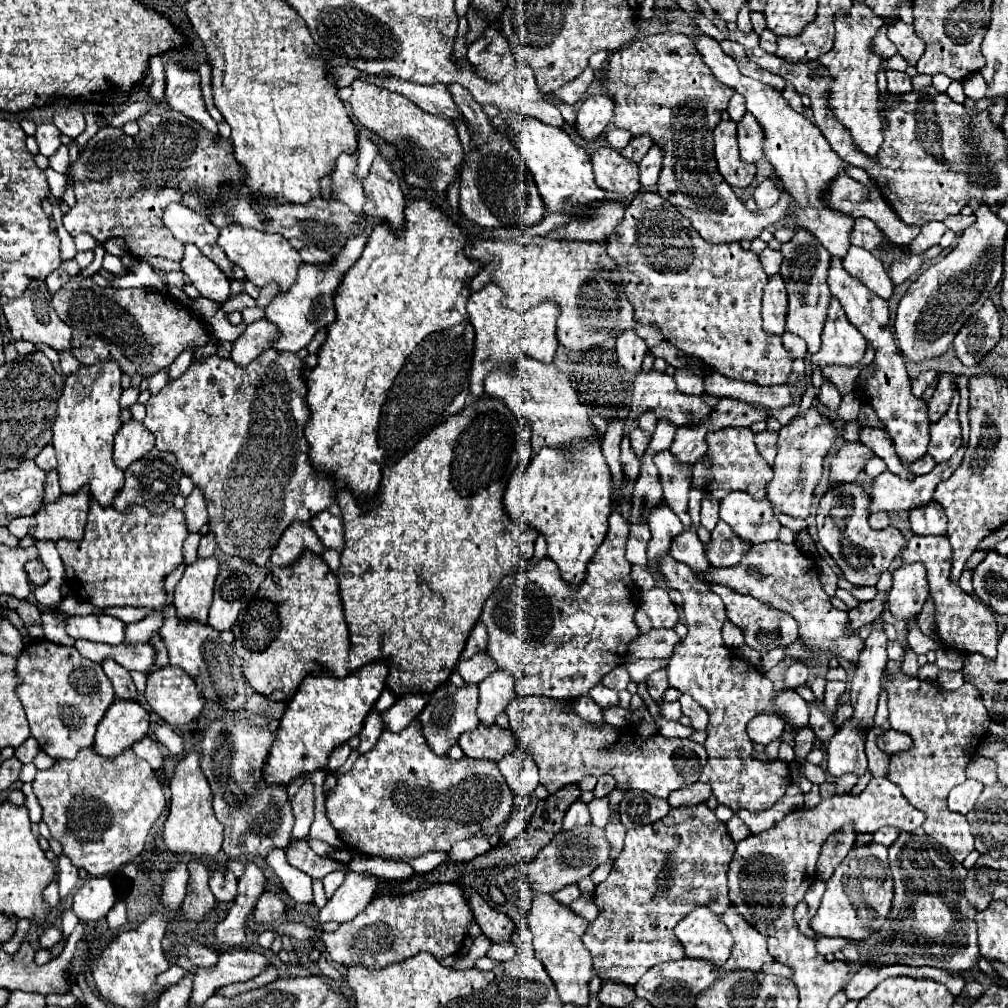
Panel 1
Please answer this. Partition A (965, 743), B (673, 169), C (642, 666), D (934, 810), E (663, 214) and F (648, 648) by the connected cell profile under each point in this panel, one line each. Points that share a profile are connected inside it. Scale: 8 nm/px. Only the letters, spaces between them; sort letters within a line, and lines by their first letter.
A D
B
C
E
F

